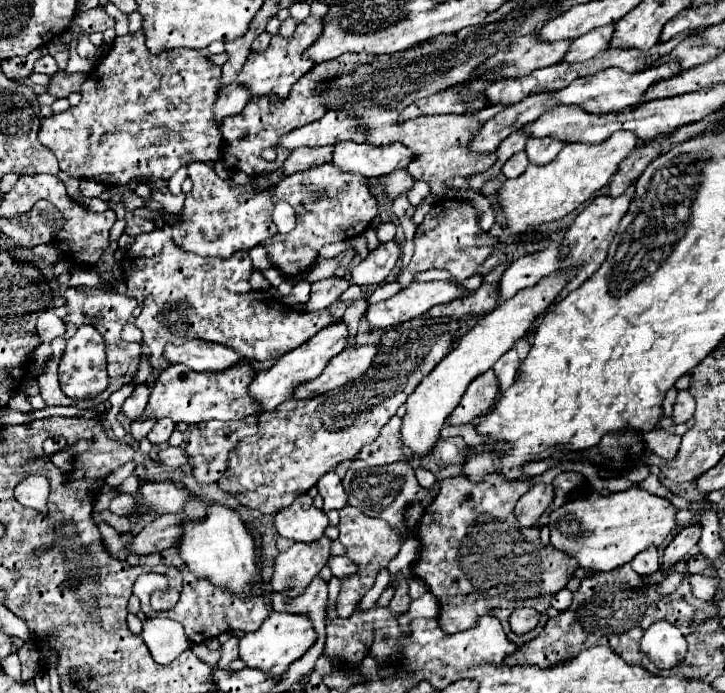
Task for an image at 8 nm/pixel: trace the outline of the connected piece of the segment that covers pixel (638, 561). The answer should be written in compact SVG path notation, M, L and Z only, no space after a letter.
M646 548L646 552L640 552L638 556L634 556L634 560L632 560L630 564L632 564L632 568L634 568L640 576L654 574L654 572L660 568L658 548Z

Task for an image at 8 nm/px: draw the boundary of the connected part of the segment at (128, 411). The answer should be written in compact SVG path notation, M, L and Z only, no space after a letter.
M138 384L134 388L134 392L122 404L122 412L128 416L128 420L136 420L142 414L142 408L146 408L148 396L150 396L150 386L148 384Z

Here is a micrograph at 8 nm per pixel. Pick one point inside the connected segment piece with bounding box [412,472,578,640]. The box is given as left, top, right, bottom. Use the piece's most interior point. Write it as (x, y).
(499, 563)

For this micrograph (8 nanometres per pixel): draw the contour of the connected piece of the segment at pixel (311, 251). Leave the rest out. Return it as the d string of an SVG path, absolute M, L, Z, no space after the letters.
M320 164L318 168L286 176L278 184L274 200L284 200L296 210L296 228L292 232L274 234L270 240L262 242L272 264L286 276L302 274L316 260L322 246L362 234L378 214L376 200L368 190L368 178L344 174L332 164Z

